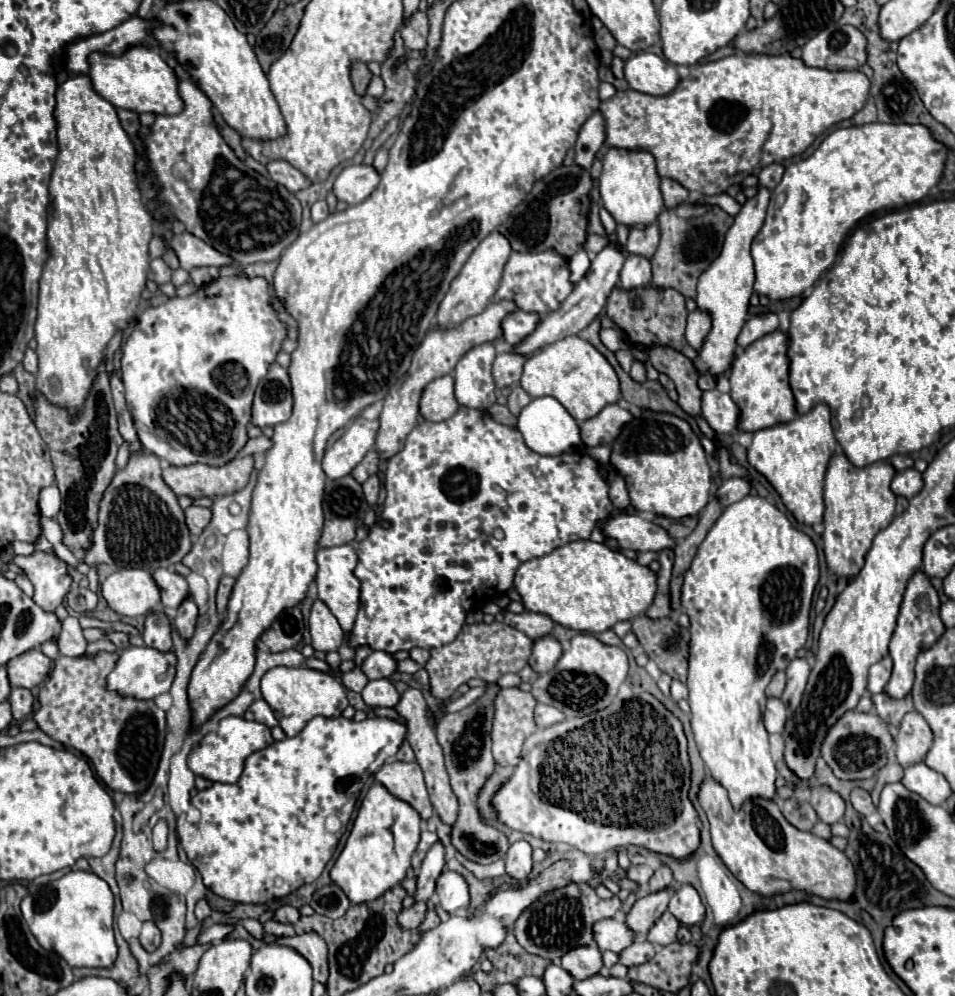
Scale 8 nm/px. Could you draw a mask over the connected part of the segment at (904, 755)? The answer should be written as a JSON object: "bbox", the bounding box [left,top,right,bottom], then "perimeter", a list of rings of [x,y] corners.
{"bbox":[896,711,934,767],"perimeter":[[[912,711],[902,719],[900,731],[896,735],[896,759],[902,767],[912,767],[914,763],[924,761],[926,753],[934,743],[934,735],[926,719]]]}

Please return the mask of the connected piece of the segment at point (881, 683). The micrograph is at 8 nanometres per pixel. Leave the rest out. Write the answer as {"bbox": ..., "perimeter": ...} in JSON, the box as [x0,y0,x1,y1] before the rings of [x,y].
{"bbox":[868,657,892,693],"perimeter":[[[884,657],[882,661],[878,661],[876,665],[870,667],[870,673],[868,673],[868,691],[870,693],[882,693],[886,683],[890,681],[890,675],[892,675],[892,659]]]}

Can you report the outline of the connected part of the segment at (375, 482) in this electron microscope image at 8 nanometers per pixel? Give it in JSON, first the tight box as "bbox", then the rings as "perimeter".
{"bbox":[362,475,380,505],"perimeter":[[[370,475],[370,479],[366,479],[366,481],[362,483],[362,487],[364,487],[366,501],[368,501],[370,505],[374,505],[374,503],[378,501],[378,493],[380,493],[380,479],[378,479],[378,475]]]}

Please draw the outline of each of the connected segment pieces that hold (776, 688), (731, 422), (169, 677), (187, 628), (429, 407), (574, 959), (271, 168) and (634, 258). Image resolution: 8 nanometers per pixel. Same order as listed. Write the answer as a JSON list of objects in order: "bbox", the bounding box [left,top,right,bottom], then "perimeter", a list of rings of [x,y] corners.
[{"bbox":[766,671,786,697],"perimeter":[[[778,671],[778,673],[772,677],[772,681],[770,681],[768,689],[766,689],[766,695],[768,695],[768,697],[782,697],[784,687],[786,687],[786,673],[784,673],[784,671]]]},{"bbox":[702,389,740,435],"perimeter":[[[718,389],[704,391],[702,393],[702,415],[718,435],[738,433],[740,409],[728,393],[720,393]]]},{"bbox":[108,647,176,699],"perimeter":[[[128,647],[120,653],[120,659],[114,671],[108,675],[108,689],[118,691],[126,697],[136,699],[154,699],[160,693],[170,691],[176,673],[176,653],[174,651],[158,651],[154,647]]]},{"bbox":[174,597,198,637],"perimeter":[[[186,597],[178,611],[176,611],[176,617],[174,617],[174,627],[178,629],[178,633],[182,637],[190,637],[194,633],[194,627],[196,627],[196,619],[198,619],[198,607],[194,603],[192,597]]]},{"bbox":[420,375,458,421],"perimeter":[[[444,375],[426,385],[420,399],[420,413],[428,421],[450,419],[458,411],[458,401],[454,397],[454,379]]]},{"bbox":[562,947,602,979],"perimeter":[[[576,947],[562,955],[562,967],[574,975],[574,979],[586,979],[602,969],[602,955],[598,947]]]},{"bbox":[266,159,312,193],"perimeter":[[[274,159],[266,165],[268,173],[270,173],[270,179],[284,185],[290,193],[296,193],[296,191],[302,191],[302,189],[308,189],[312,185],[310,179],[306,179],[306,175],[302,175],[296,167],[292,167],[290,163],[282,161],[282,159]]]},{"bbox":[620,255,652,289],"perimeter":[[[630,255],[626,257],[624,269],[620,271],[620,287],[632,289],[638,285],[648,285],[652,279],[652,263],[650,259],[642,255]]]}]

